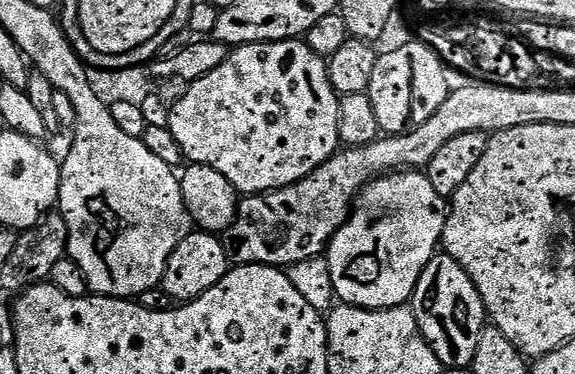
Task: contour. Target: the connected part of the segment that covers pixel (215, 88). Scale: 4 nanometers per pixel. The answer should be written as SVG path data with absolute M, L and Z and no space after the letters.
M303 38L274 41L273 43L246 43L242 47L229 50L226 61L214 69L214 73L206 73L206 77L193 79L187 84L184 96L170 107L170 121L167 128L174 135L175 141L181 147L183 158L189 164L206 165L210 169L218 169L226 181L241 196L263 195L266 191L277 191L286 185L294 185L302 181L302 177L310 177L314 169L318 169L330 156L341 150L342 144L338 133L338 109L340 108L340 95L337 94L331 78L328 76L328 66L325 56L314 53Z

